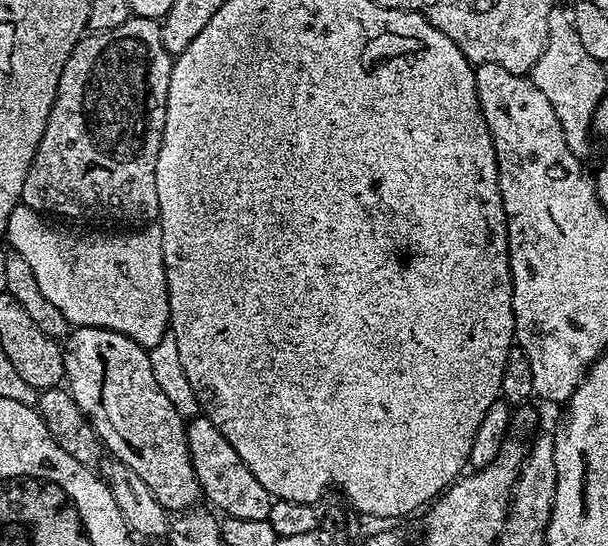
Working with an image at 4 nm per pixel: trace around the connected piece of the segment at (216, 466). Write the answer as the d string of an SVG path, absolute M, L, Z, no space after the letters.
M199 414L189 417L186 424L186 441L197 487L201 495L203 492L215 504L210 503L223 517L244 518L248 522L270 519L272 498L268 490L264 490L264 486L256 482L256 474L248 470L240 454L232 450L228 438L224 438L224 434L220 434L220 430L212 426L207 416Z

